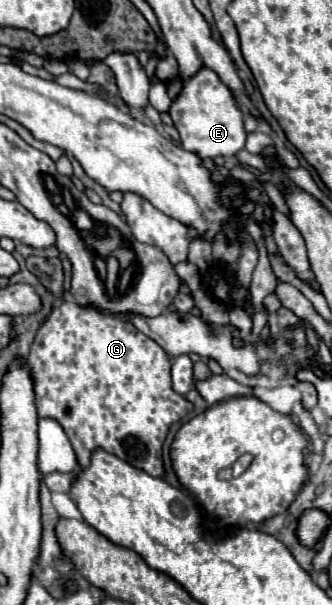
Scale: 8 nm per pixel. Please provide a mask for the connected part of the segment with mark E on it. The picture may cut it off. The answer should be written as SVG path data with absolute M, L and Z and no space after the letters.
M200 68L194 76L182 78L182 90L170 104L170 118L174 128L180 134L180 142L184 150L196 152L202 158L216 158L216 156L234 156L244 148L246 130L242 122L242 110L234 100L230 88L218 78L218 74L210 68Z

